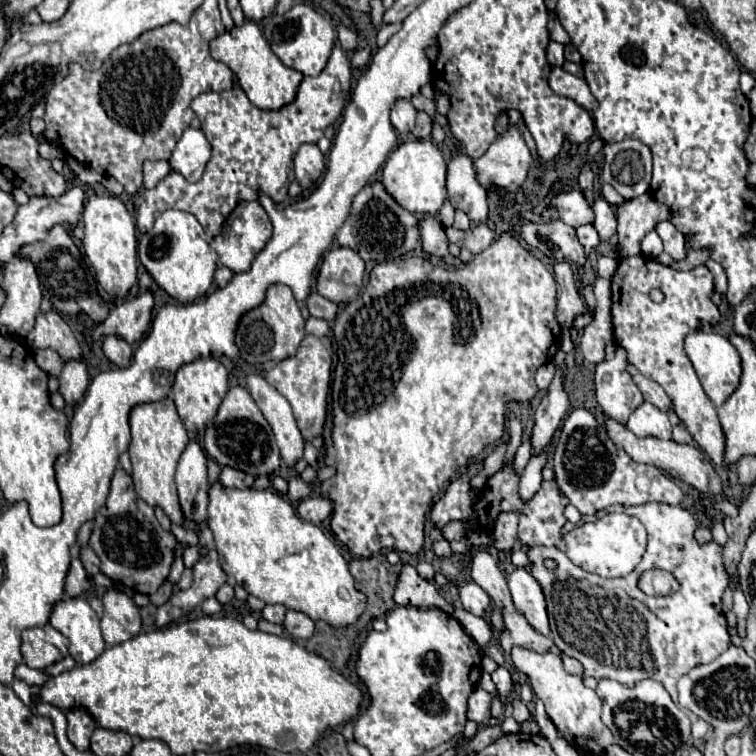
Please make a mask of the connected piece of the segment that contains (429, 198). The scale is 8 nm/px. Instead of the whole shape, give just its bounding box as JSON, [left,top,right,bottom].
[382,141,446,215]

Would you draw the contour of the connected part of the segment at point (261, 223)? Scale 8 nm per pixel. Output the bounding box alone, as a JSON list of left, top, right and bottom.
[210,201,272,273]

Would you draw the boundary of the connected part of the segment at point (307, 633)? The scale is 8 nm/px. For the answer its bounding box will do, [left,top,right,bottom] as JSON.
[284,609,314,639]

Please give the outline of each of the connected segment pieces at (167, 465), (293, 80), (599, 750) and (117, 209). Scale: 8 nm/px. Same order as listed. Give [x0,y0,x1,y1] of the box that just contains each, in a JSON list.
[[130,397,188,523],[210,21,304,111],[512,647,612,755],[82,195,138,297]]

